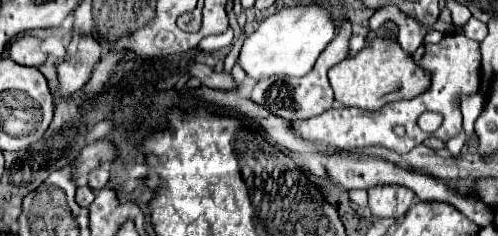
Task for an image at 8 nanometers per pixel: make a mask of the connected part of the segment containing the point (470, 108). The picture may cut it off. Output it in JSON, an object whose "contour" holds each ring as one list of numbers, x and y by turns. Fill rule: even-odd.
{"contour":[[477,93,477,95,473,95,473,97,465,97,463,101,461,101,461,111,463,111,463,131,465,131,465,135,467,135,467,141,469,141,469,137,475,133,473,131,473,125,475,125,475,121,477,121,477,117,481,115,481,93]]}

